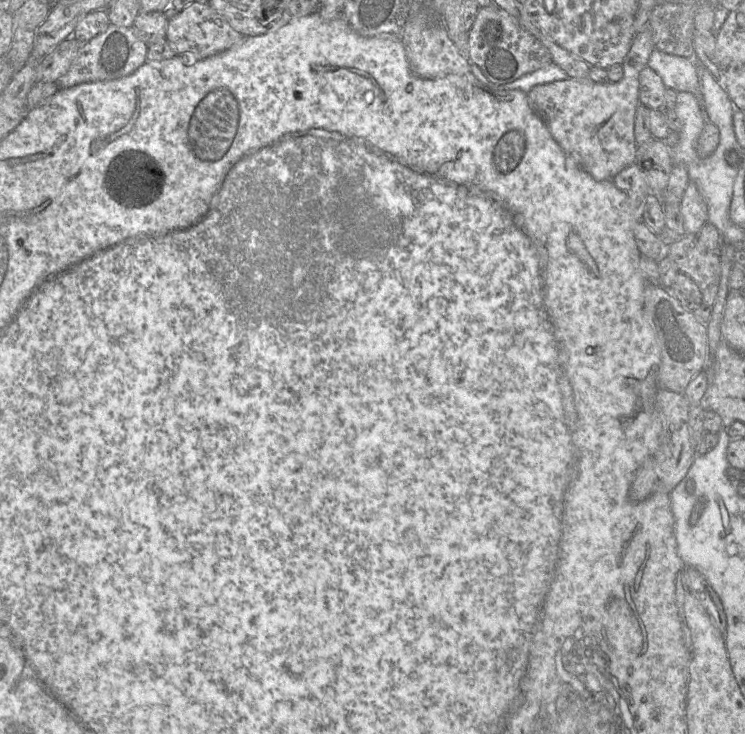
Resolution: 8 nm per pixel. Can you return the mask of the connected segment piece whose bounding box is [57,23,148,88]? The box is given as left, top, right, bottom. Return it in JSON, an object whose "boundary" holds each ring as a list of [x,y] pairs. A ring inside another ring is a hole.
{"boundary":[[[110,23],[104,32],[82,44],[69,70],[58,79],[57,84],[60,88],[70,88],[82,83],[127,76],[147,62],[147,52],[148,45],[138,37],[132,27],[120,27]]]}

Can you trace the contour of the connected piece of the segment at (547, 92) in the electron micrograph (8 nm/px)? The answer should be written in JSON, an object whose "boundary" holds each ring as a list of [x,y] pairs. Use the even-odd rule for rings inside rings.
{"boundary":[[[648,27],[635,36],[631,49],[621,64],[624,74],[619,82],[596,83],[590,78],[568,78],[536,85],[527,92],[531,109],[546,124],[561,150],[597,180],[611,180],[622,169],[635,164],[637,144],[634,124],[636,111],[640,105],[639,74],[648,66],[649,57],[654,49],[652,31]]]}

